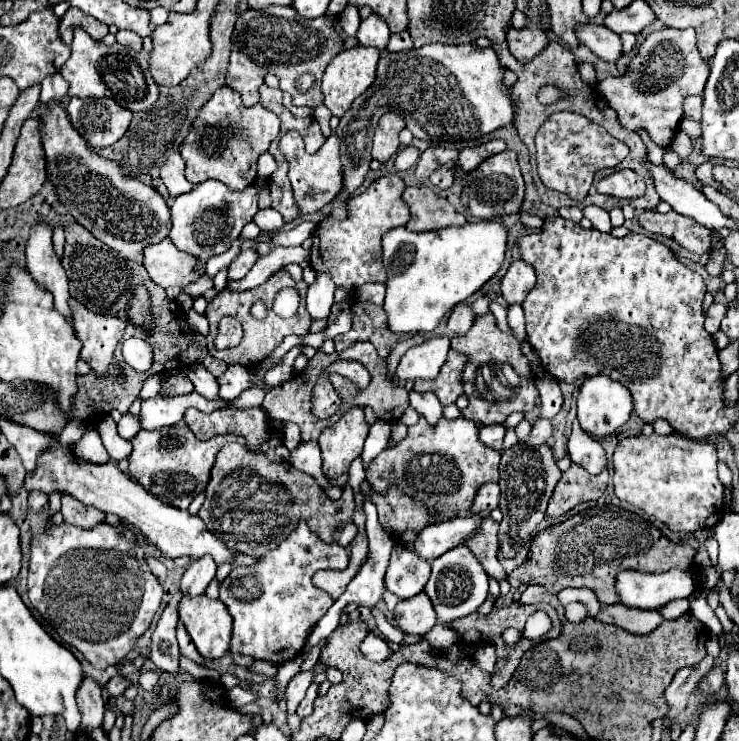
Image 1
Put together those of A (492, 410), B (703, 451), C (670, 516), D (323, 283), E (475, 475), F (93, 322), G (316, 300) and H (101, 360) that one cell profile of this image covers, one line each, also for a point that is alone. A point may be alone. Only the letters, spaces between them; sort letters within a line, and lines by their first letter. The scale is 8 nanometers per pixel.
A
B C
D G
E
F H

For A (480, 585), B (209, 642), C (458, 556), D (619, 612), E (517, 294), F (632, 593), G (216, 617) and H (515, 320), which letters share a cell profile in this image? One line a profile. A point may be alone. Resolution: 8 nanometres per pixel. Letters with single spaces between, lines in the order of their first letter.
A C
B G
D
E
F
H

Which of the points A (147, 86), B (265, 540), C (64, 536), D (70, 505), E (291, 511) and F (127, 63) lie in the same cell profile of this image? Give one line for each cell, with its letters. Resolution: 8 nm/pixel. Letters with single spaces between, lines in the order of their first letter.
A F
B E
C
D

